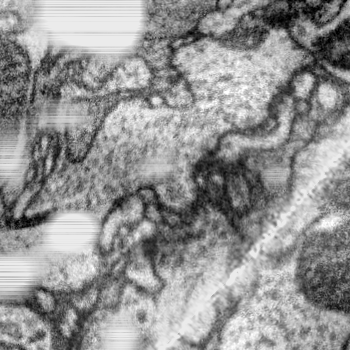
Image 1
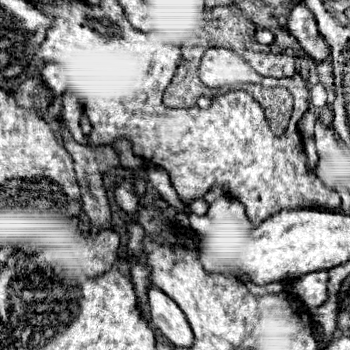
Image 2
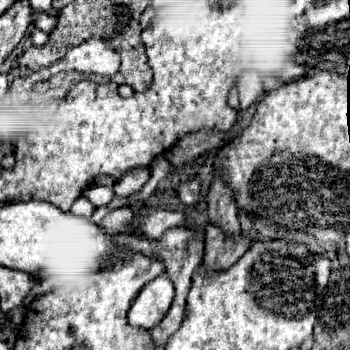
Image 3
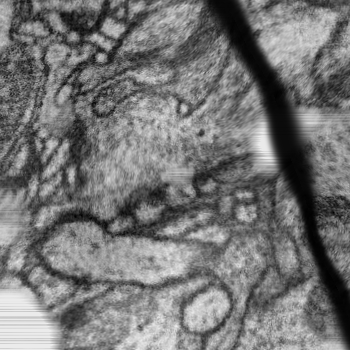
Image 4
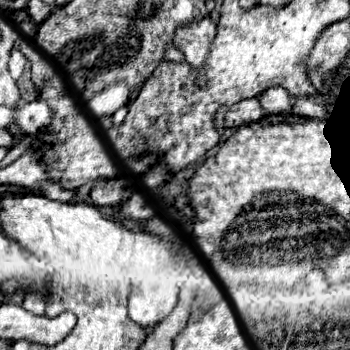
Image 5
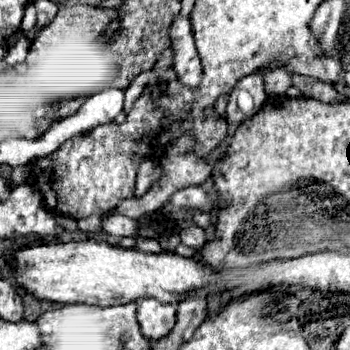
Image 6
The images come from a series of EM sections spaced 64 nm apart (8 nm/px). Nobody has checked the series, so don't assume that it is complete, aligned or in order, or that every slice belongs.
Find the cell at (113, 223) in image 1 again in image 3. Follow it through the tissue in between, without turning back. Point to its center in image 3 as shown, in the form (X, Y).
(100, 196)

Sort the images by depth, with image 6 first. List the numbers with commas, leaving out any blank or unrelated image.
6, 5, 4, 3, 2, 1

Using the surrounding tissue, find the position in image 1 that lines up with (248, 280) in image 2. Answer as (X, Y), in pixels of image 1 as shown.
(118, 293)

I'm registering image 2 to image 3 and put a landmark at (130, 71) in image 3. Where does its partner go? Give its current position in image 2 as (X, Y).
(192, 87)

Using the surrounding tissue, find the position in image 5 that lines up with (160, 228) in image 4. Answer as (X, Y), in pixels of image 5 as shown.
(105, 210)

